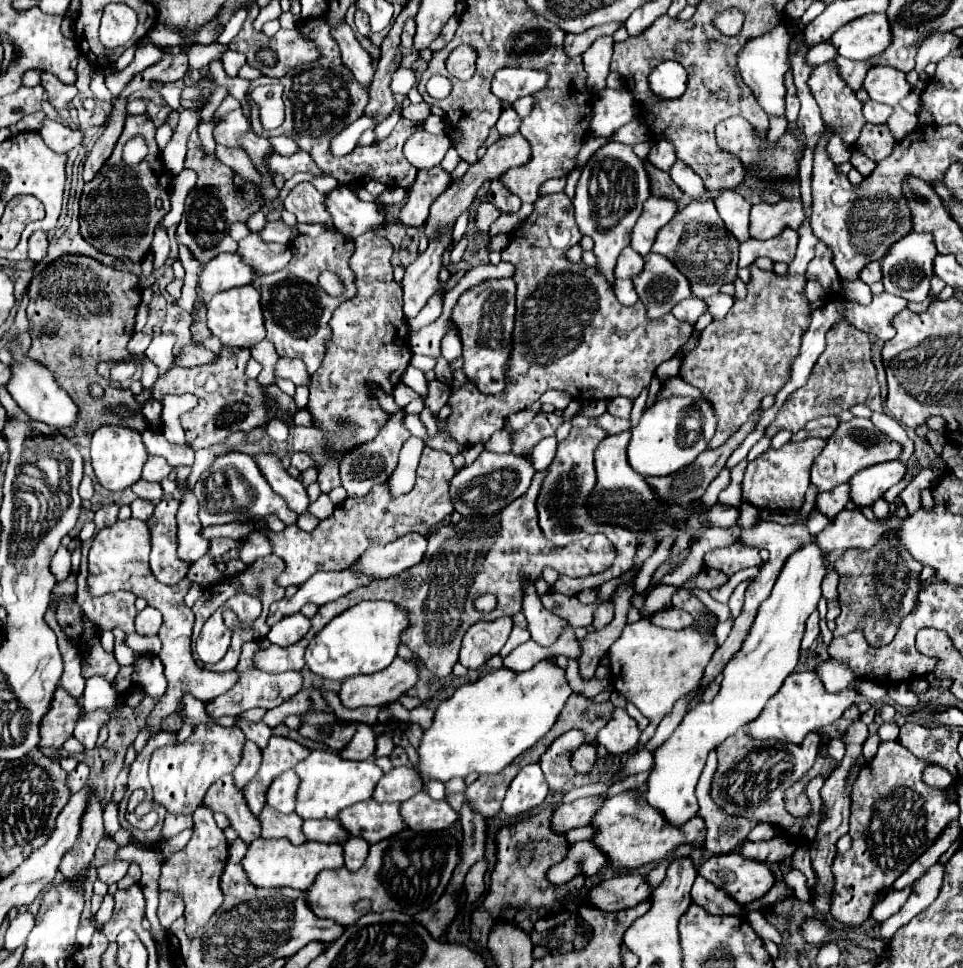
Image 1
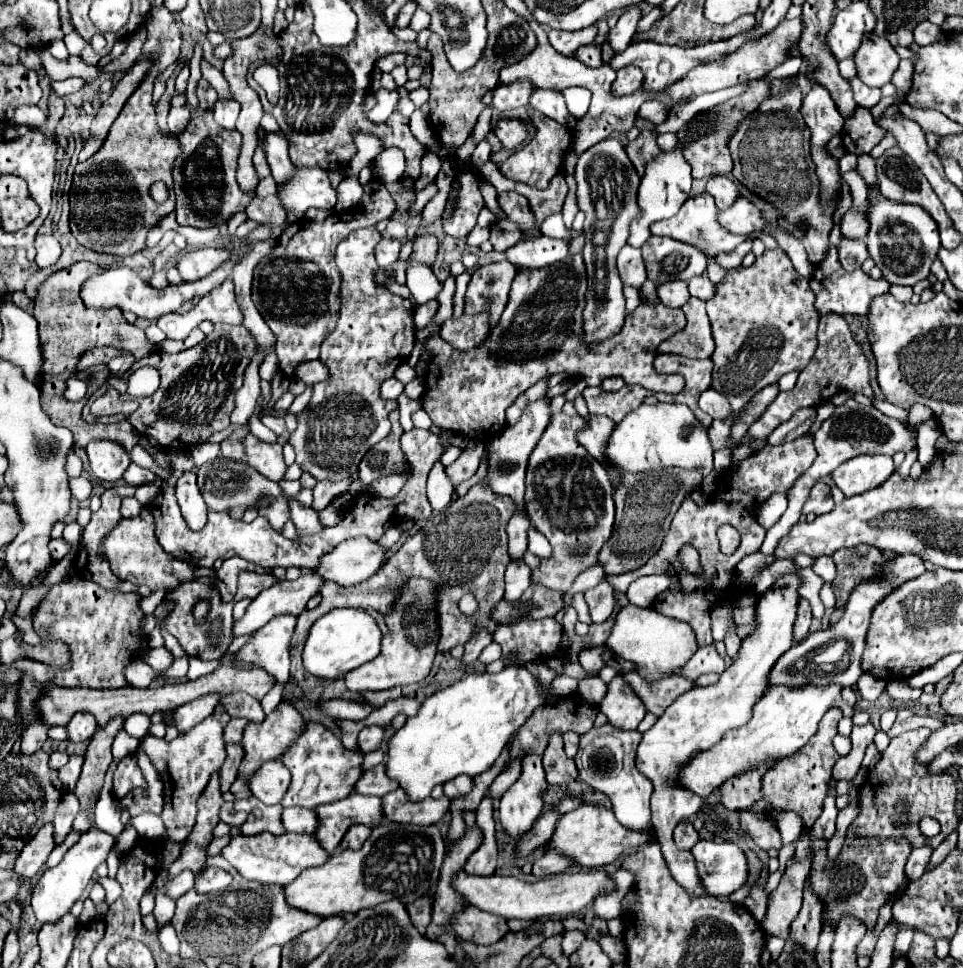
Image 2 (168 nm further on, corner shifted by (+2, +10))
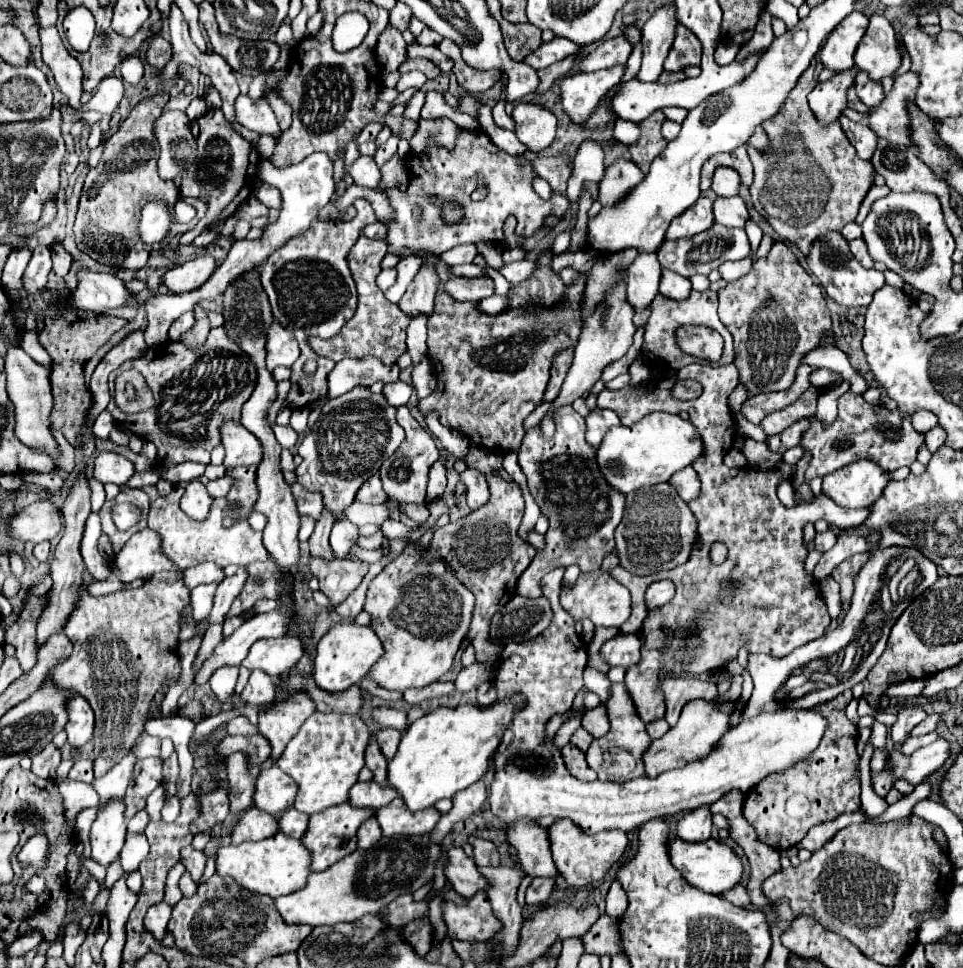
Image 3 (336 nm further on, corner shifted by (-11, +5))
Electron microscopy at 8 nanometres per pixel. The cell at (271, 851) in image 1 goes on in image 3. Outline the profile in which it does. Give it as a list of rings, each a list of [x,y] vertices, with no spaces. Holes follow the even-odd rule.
[[[278,833],[270,839],[256,843],[226,845],[218,849],[216,871],[218,875],[234,877],[242,887],[270,897],[282,897],[306,887],[306,881],[312,873],[312,855],[298,839],[290,839],[286,833]]]

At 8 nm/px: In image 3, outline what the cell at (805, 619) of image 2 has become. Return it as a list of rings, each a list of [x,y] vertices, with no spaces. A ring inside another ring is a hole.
[[[692,290],[689,297],[682,301],[656,295],[650,311],[652,313],[646,323],[642,346],[646,357],[652,363],[656,361],[660,367],[682,367],[676,379],[700,381],[704,387],[702,395],[692,401],[678,401],[670,395],[672,379],[654,379],[634,389],[604,389],[598,395],[598,407],[616,411],[622,425],[626,427],[654,411],[686,411],[702,435],[708,455],[706,459],[694,463],[694,469],[702,479],[702,495],[694,499],[694,503],[688,503],[690,511],[698,519],[700,543],[692,549],[684,565],[662,573],[662,579],[674,581],[676,595],[660,609],[652,609],[644,623],[644,627],[658,627],[658,635],[662,635],[666,627],[668,631],[664,637],[648,639],[648,643],[642,645],[640,663],[626,671],[628,695],[644,723],[652,723],[664,717],[664,699],[658,687],[664,681],[666,671],[702,673],[708,669],[722,669],[728,659],[738,655],[740,645],[746,645],[750,653],[786,657],[794,649],[822,637],[830,625],[830,615],[820,595],[818,583],[802,567],[808,555],[807,547],[802,545],[802,529],[806,523],[816,523],[818,519],[826,519],[832,530],[850,529],[862,523],[862,519],[868,515],[868,509],[840,509],[824,493],[820,493],[812,503],[784,507],[775,490],[782,481],[790,481],[790,477],[796,475],[796,466],[782,460],[775,466],[776,469],[765,472],[754,468],[728,469],[722,463],[722,439],[734,437],[734,421],[728,409],[728,397],[738,385],[738,371],[734,365],[726,365],[734,361],[734,345],[732,335],[716,313],[717,292],[706,290],[698,293]],[[684,323],[706,325],[722,335],[722,359],[704,365],[704,359],[682,353],[676,343],[675,331],[676,327]],[[692,363],[703,365],[690,365]],[[720,365],[724,367],[712,367]],[[714,541],[720,541],[728,547],[728,559],[722,565],[710,563],[708,551]]]

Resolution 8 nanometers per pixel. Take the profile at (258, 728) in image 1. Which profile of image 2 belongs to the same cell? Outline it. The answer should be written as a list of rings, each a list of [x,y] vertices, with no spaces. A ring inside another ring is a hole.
[[[233,692],[221,698],[221,704],[225,712],[233,718],[247,718],[251,722],[261,722],[265,718],[261,704],[257,698],[245,694],[245,692]]]

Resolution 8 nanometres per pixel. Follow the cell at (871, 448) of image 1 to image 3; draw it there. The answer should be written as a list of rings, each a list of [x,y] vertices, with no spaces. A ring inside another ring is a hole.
[[[848,391],[838,399],[838,419],[830,427],[822,427],[820,421],[812,417],[812,427],[810,431],[806,431],[800,443],[812,455],[812,461],[806,469],[804,483],[796,489],[796,493],[804,501],[810,501],[814,497],[810,489],[810,481],[814,477],[834,473],[858,459],[870,459],[886,471],[896,471],[898,467],[912,465],[916,461],[916,453],[922,447],[922,443],[924,435],[914,431],[908,413],[888,411],[884,407],[870,405],[860,395]]]

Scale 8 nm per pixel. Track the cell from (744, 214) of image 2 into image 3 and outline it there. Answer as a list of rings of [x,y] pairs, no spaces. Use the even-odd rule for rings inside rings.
[[[742,197],[716,199],[714,201],[714,217],[720,225],[738,227],[738,229],[744,229],[746,223],[750,221],[750,213],[748,213],[748,207]]]

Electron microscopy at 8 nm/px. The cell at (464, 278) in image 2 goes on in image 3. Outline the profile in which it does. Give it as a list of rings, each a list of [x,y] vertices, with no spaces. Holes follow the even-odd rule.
[[[468,263],[468,265],[456,265],[456,267],[452,267],[452,273],[454,273],[454,275],[460,275],[460,277],[474,279],[474,277],[480,277],[480,275],[484,273],[484,269]]]

